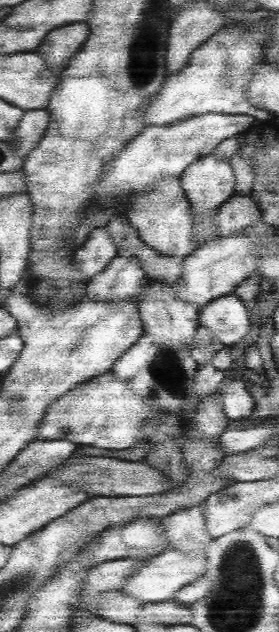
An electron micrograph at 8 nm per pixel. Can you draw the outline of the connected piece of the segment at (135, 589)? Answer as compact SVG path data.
M164 550L156 556L152 556L150 560L146 560L132 576L128 576L120 588L122 594L128 594L132 598L138 598L144 604L160 604L160 602L170 602L172 596L176 594L176 590L180 590L180 586L192 584L194 580L202 578L202 574L206 572L206 558L196 556L190 558L180 550Z

